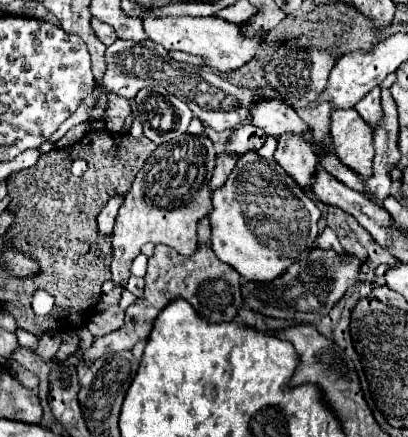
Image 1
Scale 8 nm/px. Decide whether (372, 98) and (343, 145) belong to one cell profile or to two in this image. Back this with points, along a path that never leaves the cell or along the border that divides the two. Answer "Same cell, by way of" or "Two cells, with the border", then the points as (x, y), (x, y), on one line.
Two cells, with the border (354, 107), (358, 111), (358, 114), (360, 114), (360, 116), (362, 116), (362, 118), (371, 127)

